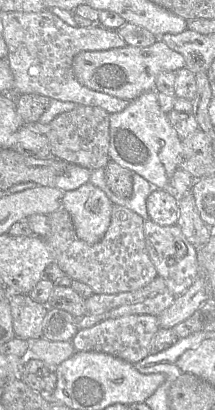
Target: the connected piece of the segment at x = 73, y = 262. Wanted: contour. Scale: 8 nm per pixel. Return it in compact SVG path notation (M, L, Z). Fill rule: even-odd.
M113 204L110 226L101 241L88 244L81 240L69 212L60 208L48 215L50 233L44 237L54 262L72 280L88 285L94 294L118 294L139 290L157 276L146 250L144 219L127 207Z

